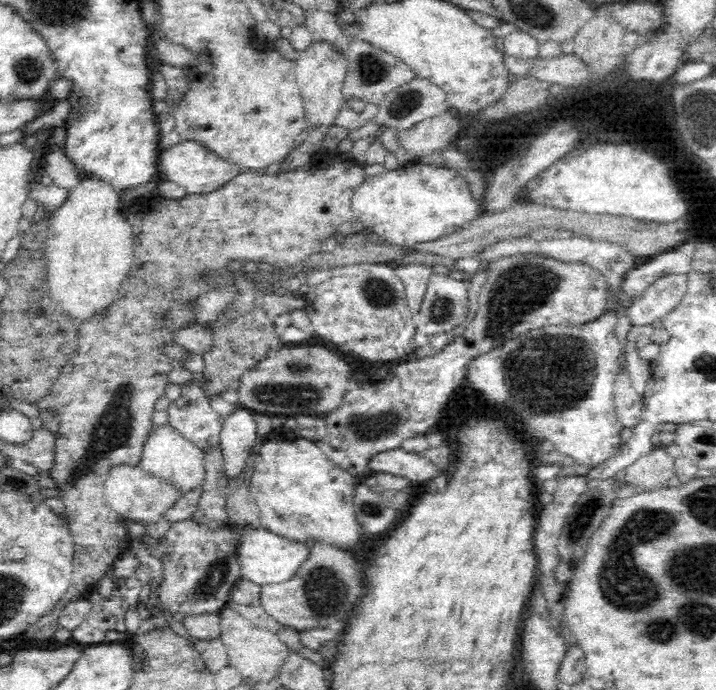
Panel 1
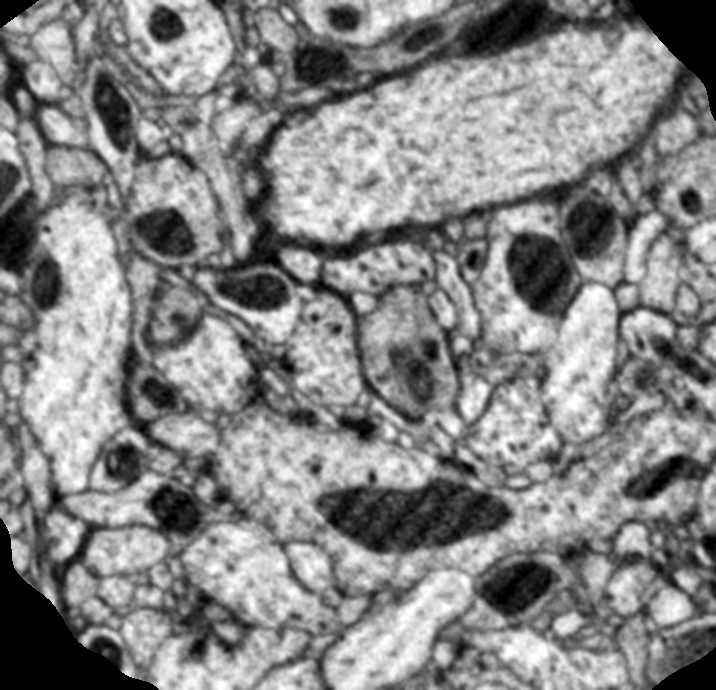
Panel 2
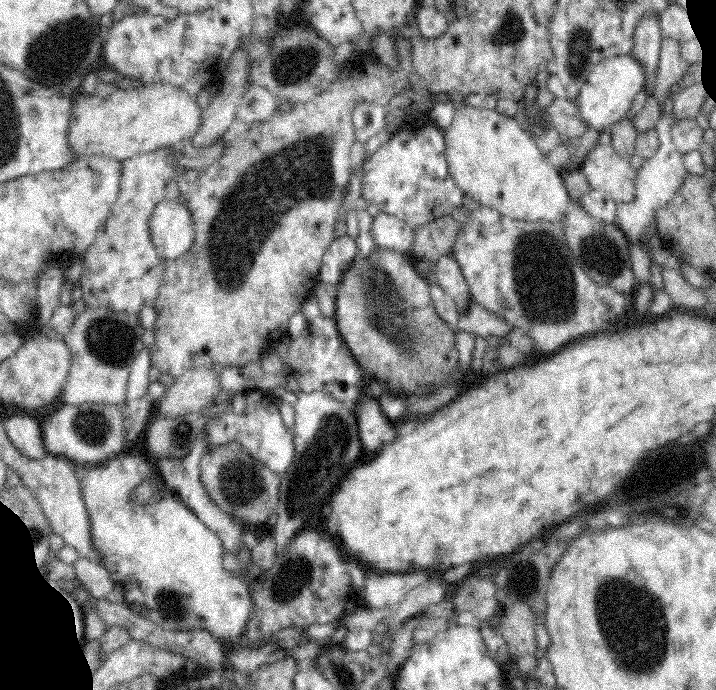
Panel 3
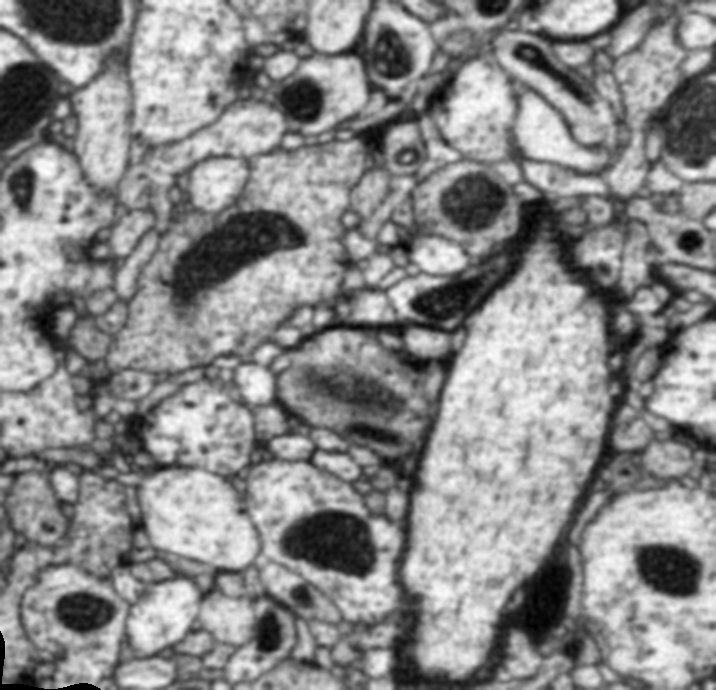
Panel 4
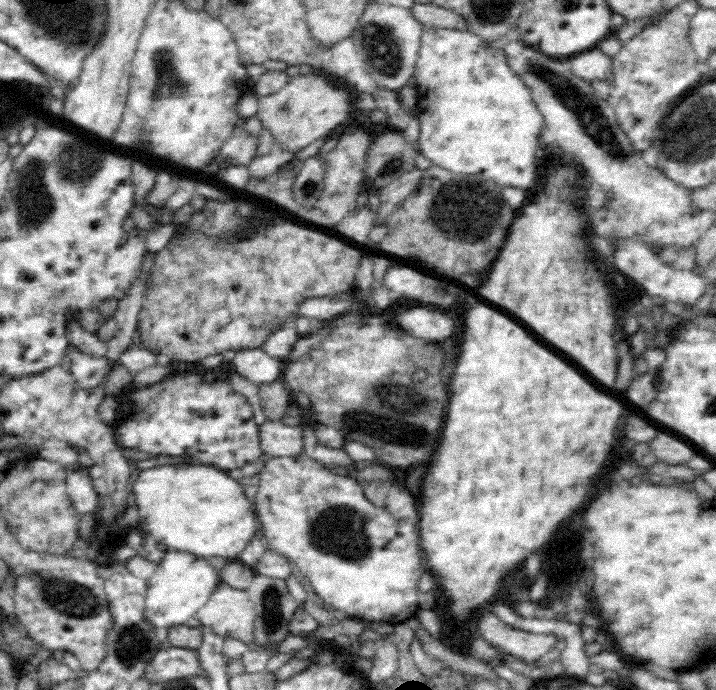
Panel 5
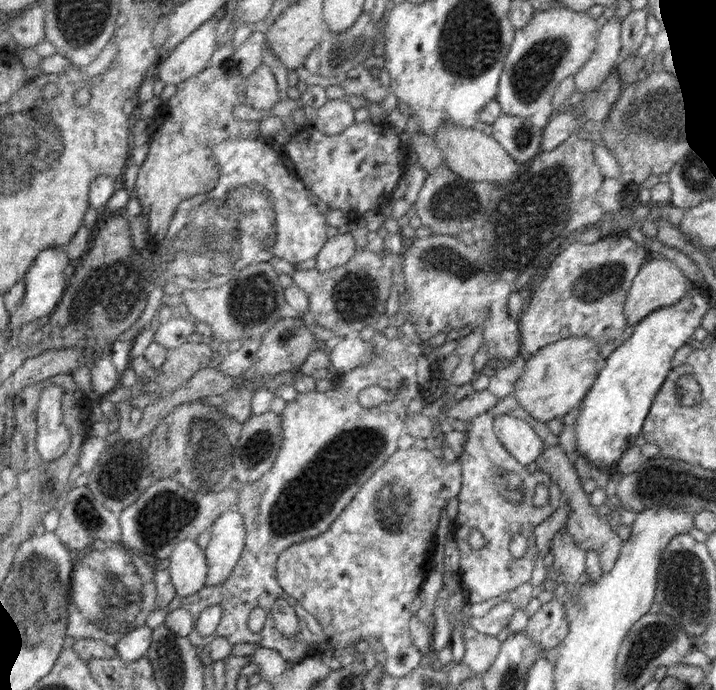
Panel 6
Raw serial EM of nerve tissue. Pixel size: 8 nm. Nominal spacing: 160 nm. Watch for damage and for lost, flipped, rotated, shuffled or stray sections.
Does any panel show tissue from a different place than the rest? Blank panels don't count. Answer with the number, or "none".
6

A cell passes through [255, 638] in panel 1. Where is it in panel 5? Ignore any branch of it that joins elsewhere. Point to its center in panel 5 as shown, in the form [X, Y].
[230, 614]

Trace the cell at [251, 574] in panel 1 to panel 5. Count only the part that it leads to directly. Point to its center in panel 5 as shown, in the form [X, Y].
[196, 509]

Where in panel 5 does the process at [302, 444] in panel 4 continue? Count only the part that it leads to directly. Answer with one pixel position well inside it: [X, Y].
[278, 440]

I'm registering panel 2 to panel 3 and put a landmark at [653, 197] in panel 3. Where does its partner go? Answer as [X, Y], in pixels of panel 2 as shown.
[672, 240]

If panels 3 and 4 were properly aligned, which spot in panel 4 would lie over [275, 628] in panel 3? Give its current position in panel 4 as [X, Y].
[624, 219]

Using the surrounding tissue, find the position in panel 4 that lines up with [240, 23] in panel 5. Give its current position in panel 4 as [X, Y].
[246, 12]

